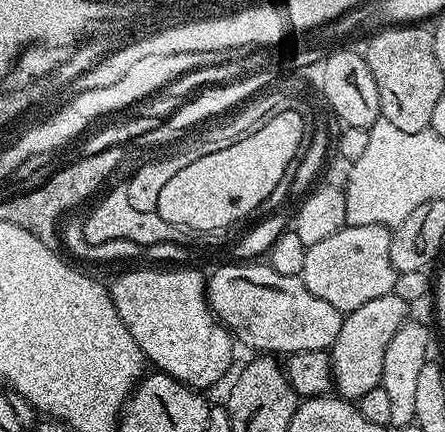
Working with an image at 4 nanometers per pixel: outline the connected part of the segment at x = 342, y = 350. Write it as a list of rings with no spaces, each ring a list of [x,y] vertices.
[[[391,292],[379,295],[379,299],[371,299],[371,303],[363,303],[363,307],[344,314],[339,339],[335,339],[331,350],[333,384],[340,396],[356,399],[367,395],[371,387],[381,384],[383,355],[387,351],[387,343],[391,343],[391,337],[407,319],[405,310],[405,301]]]

